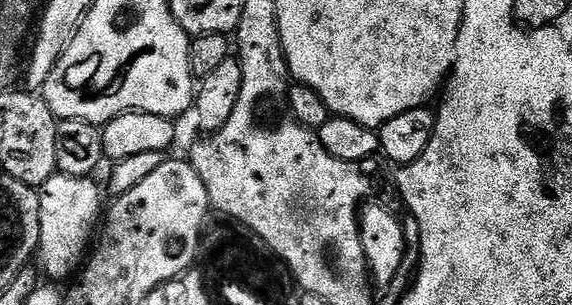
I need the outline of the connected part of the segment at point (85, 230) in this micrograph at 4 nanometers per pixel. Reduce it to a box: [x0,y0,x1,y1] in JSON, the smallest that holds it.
[37,174,105,282]

